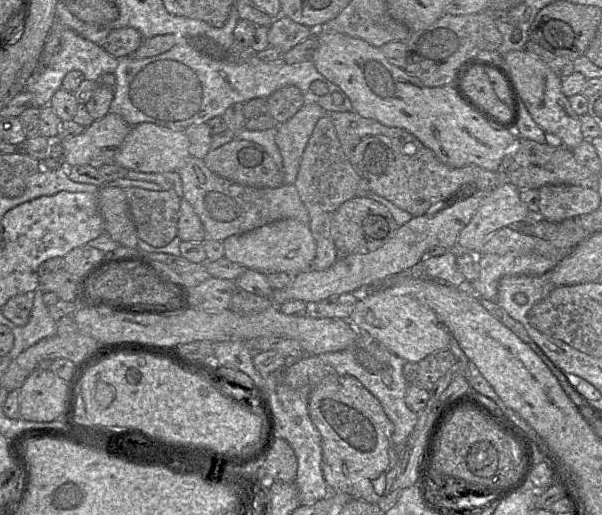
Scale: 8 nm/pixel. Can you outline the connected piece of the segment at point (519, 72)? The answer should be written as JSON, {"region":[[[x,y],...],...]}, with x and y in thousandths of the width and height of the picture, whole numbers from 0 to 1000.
{"region":[[[875,97],[847,99],[837,107],[836,126],[852,150],[865,200],[904,256],[924,262],[935,274],[939,285],[949,291],[970,274],[963,225],[950,214],[944,188],[932,175],[934,153],[892,107]]]}

